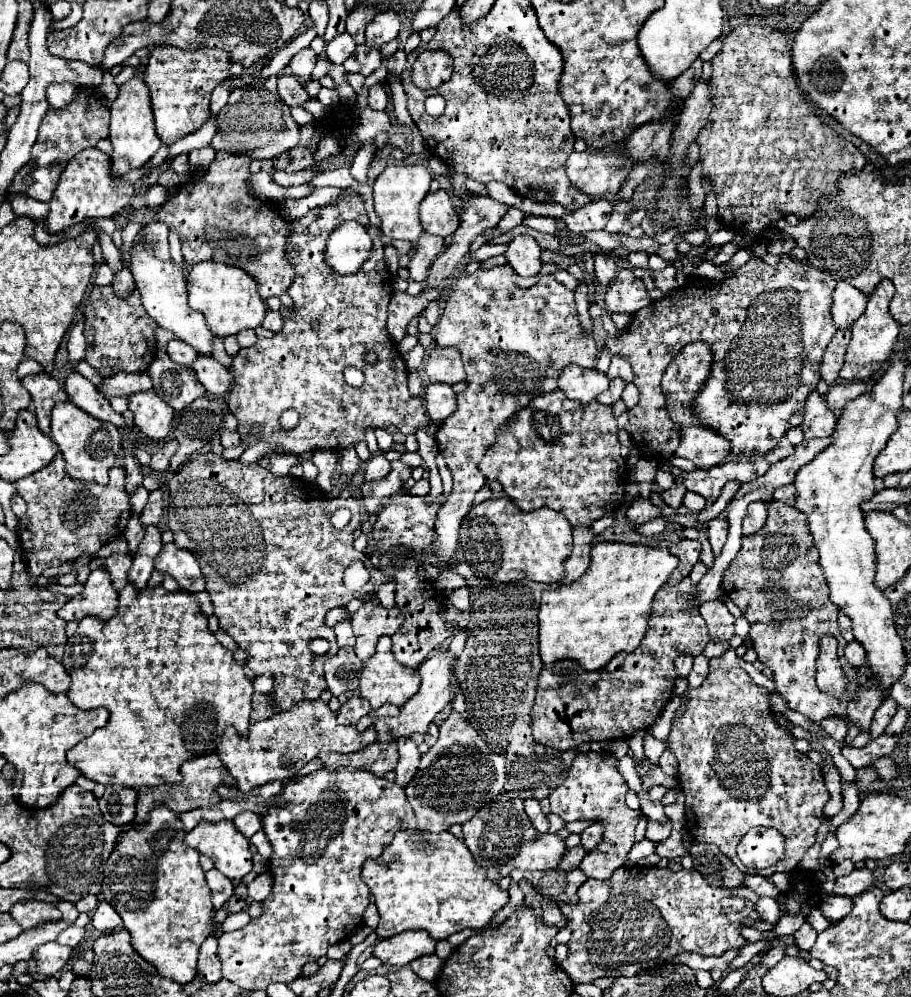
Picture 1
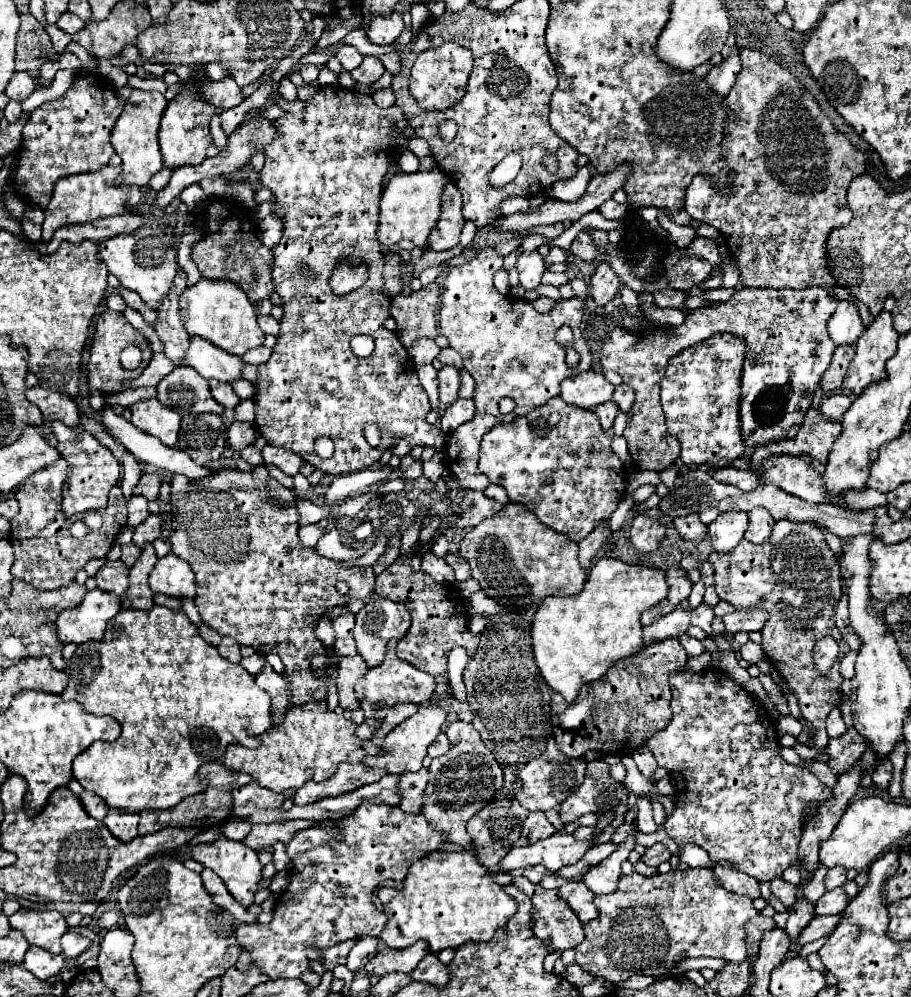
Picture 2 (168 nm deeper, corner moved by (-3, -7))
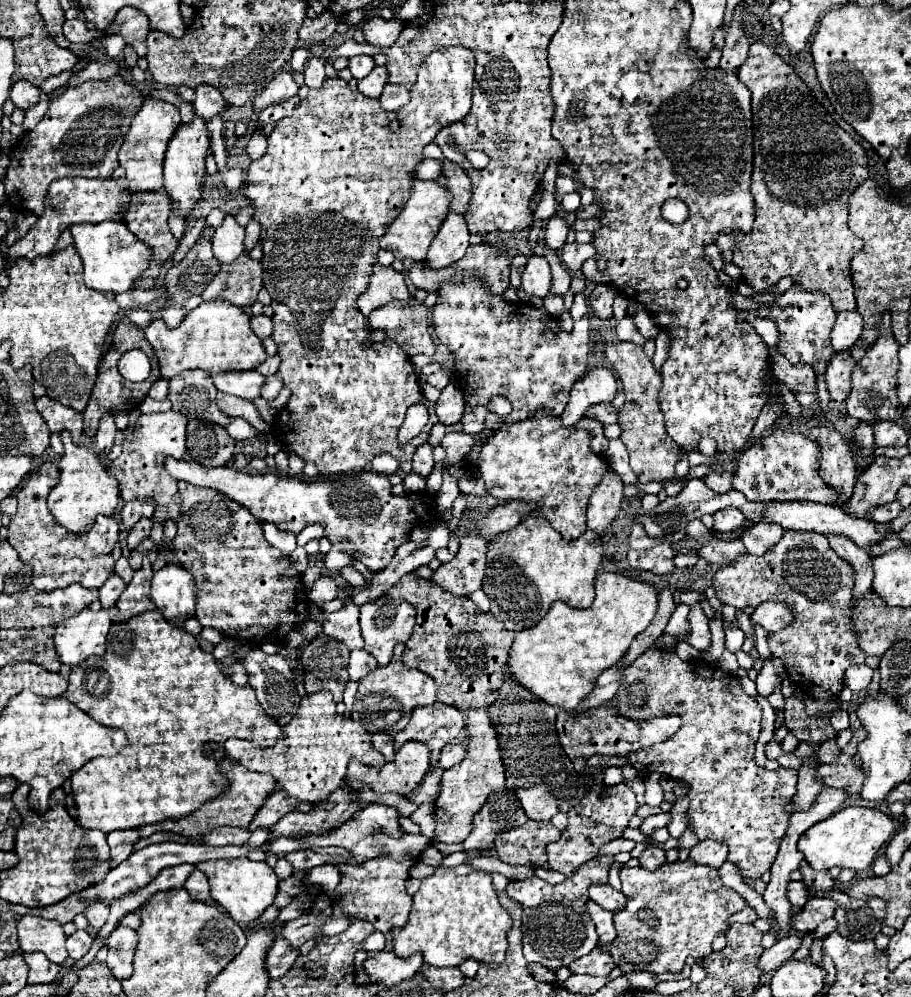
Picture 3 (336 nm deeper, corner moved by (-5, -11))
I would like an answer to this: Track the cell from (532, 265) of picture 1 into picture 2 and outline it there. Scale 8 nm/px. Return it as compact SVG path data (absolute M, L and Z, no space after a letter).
M533 251L533 253L523 253L517 259L517 271L519 271L519 283L525 289L535 289L541 283L541 277L545 273L545 261L543 257Z

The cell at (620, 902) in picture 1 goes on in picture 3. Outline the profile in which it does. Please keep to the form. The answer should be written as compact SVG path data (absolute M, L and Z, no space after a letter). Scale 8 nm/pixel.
M691 859L665 863L655 871L647 871L643 867L623 867L619 871L623 893L627 897L627 905L613 913L613 923L617 929L615 943L599 945L599 951L611 953L615 957L615 965L623 975L631 975L635 971L651 971L651 973L677 973L683 965L693 959L703 959L713 953L713 939L719 933L729 931L729 917L747 907L747 901L733 889L727 889L719 881L719 873L713 867L697 865Z

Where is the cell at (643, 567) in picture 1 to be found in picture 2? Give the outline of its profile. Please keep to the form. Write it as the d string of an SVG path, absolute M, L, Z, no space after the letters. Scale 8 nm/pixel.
M599 559L585 583L585 589L575 597L547 597L539 605L533 627L531 627L531 647L533 657L537 663L537 669L545 683L563 695L567 703L573 703L579 689L595 679L601 679L607 669L637 653L641 647L641 613L653 605L657 605L661 599L665 599L669 585L665 583L665 571L651 569L651 567L639 567L639 565L627 565L617 559Z

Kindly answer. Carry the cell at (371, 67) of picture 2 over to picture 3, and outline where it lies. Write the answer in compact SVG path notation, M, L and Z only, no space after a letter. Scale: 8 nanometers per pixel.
M375 67L371 71L371 75L367 75L359 81L359 91L367 97L379 97L385 83L387 83L387 69L385 67Z

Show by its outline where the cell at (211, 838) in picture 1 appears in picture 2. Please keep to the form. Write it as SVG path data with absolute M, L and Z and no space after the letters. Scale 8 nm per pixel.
M223 835L215 841L215 843L201 843L201 845L195 845L191 847L191 859L199 861L203 867L209 867L213 869L221 881L225 883L227 891L235 897L235 901L239 901L243 907L249 907L253 905L253 897L259 889L259 883L261 883L261 871L263 871L263 865L259 863L257 859L257 853L249 847L245 847L243 843L237 843L237 841L231 841L231 839L225 839Z

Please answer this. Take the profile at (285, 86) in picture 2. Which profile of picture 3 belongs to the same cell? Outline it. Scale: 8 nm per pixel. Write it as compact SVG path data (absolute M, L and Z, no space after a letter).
M289 71L279 73L275 79L271 79L271 83L255 97L255 109L263 109L269 103L279 103L285 101L293 95L297 95L297 83L293 81L293 75Z

